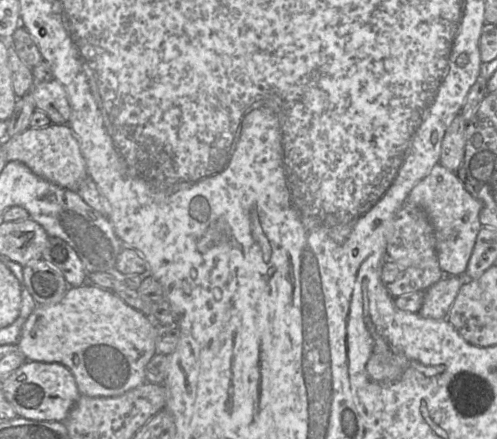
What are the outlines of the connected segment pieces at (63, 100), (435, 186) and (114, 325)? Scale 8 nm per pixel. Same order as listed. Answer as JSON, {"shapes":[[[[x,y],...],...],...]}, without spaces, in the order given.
{"shapes":[[[[57,80],[35,82],[30,90],[37,110],[43,111],[53,124],[68,124],[71,115],[66,90]]],[[[437,163],[410,192],[407,203],[422,209],[434,229],[435,248],[445,276],[465,275],[468,261],[481,229],[481,204],[465,188],[457,174]]],[[[85,282],[80,287],[68,288],[63,299],[51,305],[37,305],[24,323],[21,331],[21,336],[18,340],[18,347],[27,360],[40,362],[55,362],[66,366],[74,375],[78,390],[81,395],[90,397],[114,397],[122,395],[123,393],[136,388],[146,382],[145,367],[150,359],[156,354],[155,338],[156,338],[156,324],[152,318],[147,317],[140,311],[125,303],[114,292],[98,287],[92,283]]]]}

